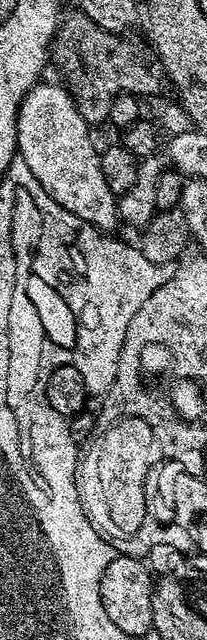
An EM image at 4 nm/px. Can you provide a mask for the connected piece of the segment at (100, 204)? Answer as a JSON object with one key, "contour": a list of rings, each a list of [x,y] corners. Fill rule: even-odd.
{"contour":[[[47,80],[39,81],[26,94],[26,99],[18,105],[18,152],[17,157],[32,168],[32,176],[68,212],[80,216],[88,224],[92,224],[100,231],[114,232],[120,226],[118,217],[118,198],[108,188],[108,180],[104,180],[102,171],[102,160],[99,147],[94,147],[94,142],[90,139],[91,127],[87,126],[84,116],[76,108],[74,98],[65,85],[53,86]]]}

